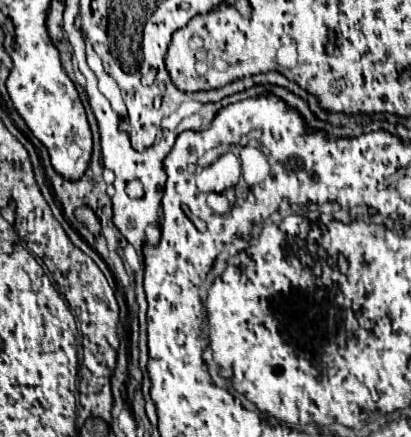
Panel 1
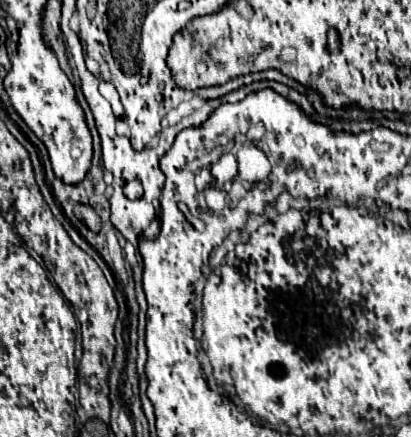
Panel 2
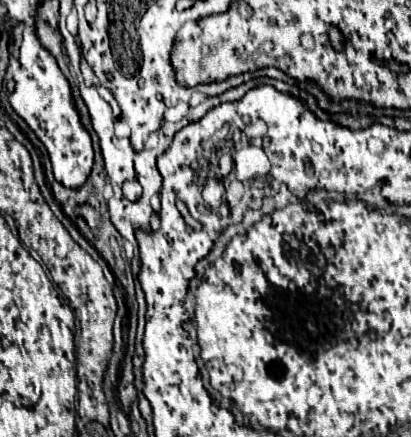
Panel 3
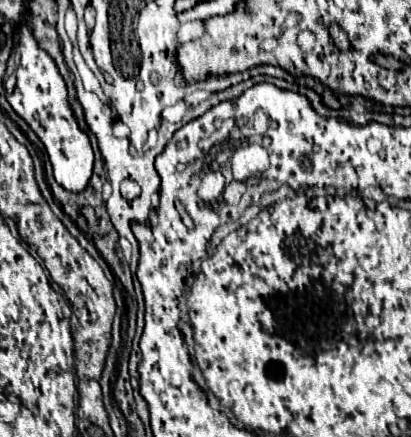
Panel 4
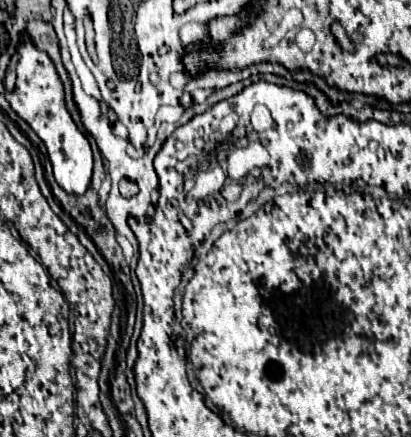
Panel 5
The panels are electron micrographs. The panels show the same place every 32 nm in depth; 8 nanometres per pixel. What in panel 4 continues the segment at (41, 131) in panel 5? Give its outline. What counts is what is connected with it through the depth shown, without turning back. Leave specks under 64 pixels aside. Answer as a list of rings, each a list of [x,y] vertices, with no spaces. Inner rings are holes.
[[[26,26],[18,32],[18,40],[8,62],[8,74],[16,74],[16,88],[6,98],[14,112],[24,118],[28,126],[36,132],[36,136],[44,142],[54,168],[56,182],[66,190],[82,192],[90,182],[94,162],[88,134],[82,132],[74,120],[74,114],[68,106],[66,84],[54,60],[48,56],[48,52],[38,48],[34,36]]]

